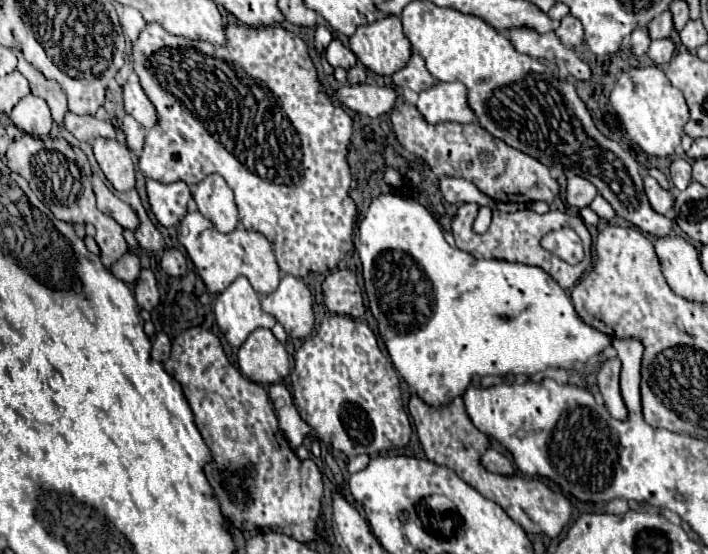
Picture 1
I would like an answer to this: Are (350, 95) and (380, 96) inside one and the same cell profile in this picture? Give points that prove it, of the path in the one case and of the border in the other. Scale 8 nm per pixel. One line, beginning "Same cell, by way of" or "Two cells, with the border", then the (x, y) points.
Same cell, by way of (367, 105)

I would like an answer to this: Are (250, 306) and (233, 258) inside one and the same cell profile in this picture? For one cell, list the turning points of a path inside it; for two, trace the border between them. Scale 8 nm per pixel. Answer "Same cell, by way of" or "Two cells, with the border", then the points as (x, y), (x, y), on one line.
Two cells, with the border (215, 296), (225, 291), (241, 276), (247, 277), (254, 291), (261, 296)

